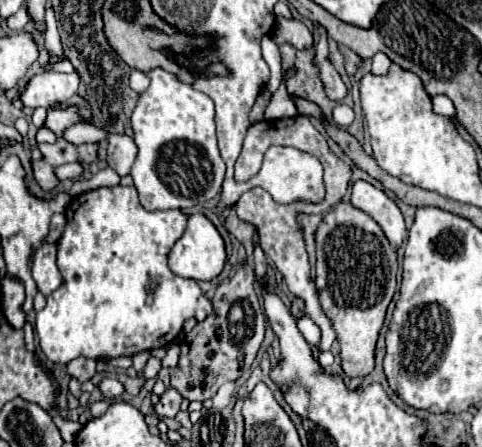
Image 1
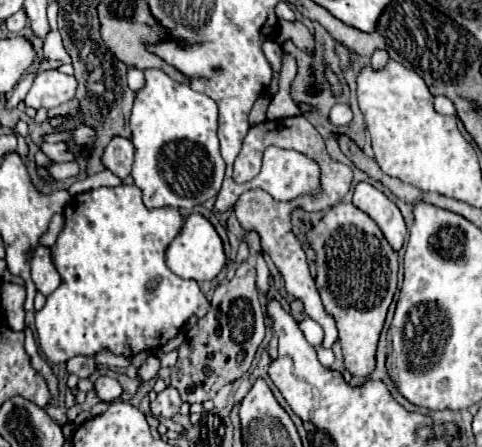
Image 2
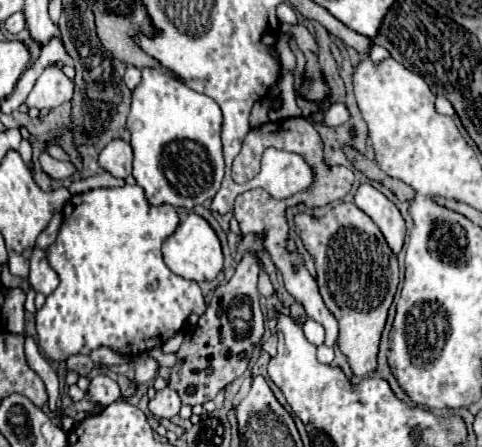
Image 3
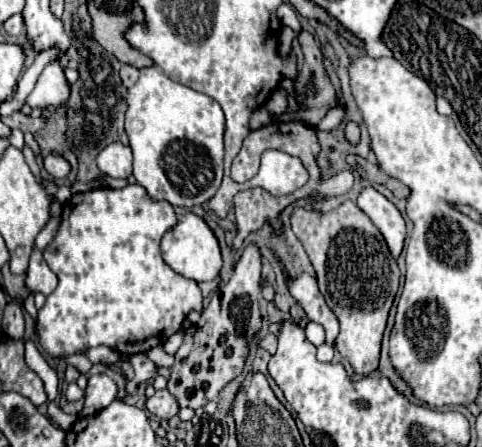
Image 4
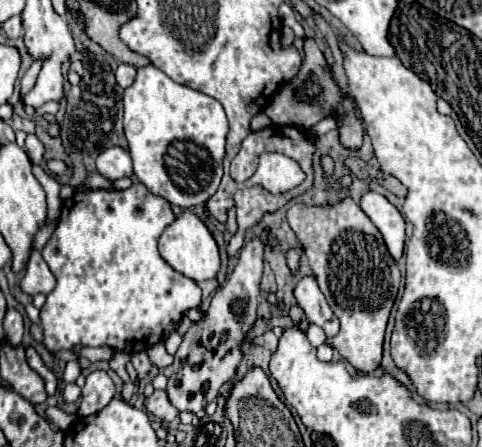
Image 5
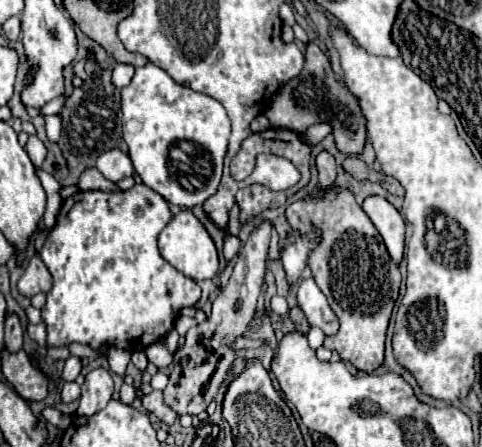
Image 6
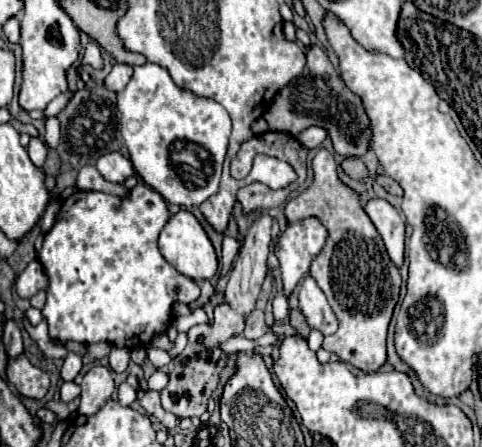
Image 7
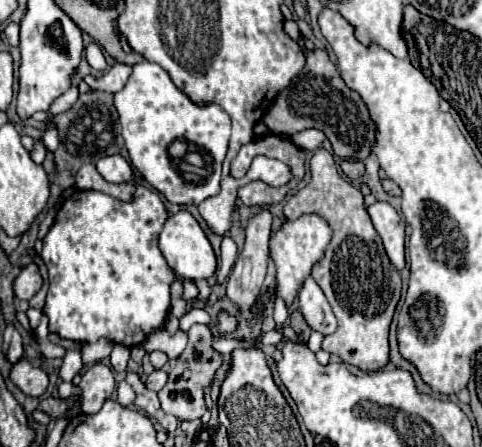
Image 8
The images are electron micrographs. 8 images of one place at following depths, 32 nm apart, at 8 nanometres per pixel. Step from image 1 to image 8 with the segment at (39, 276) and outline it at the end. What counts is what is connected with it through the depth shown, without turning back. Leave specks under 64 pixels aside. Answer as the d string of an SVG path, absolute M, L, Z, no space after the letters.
M28 264L14 280L14 294L20 298L20 300L30 300L40 288L42 288L44 280L42 280L42 274L38 270L36 264Z

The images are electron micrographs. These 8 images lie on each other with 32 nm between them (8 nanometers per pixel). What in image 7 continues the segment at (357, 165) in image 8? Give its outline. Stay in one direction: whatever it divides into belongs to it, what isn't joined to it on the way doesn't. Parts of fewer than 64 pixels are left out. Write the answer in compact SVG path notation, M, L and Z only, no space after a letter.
M346 158L346 160L342 162L342 170L344 170L350 178L356 178L356 180L364 178L364 162L362 162L360 158Z

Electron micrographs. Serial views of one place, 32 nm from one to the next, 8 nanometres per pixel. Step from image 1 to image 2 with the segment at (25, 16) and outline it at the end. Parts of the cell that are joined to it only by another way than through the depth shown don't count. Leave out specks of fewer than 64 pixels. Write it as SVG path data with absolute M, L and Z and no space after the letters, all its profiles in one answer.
M18 10L16 14L12 14L8 20L6 20L6 26L10 32L20 32L24 26L28 24L28 16L24 10Z

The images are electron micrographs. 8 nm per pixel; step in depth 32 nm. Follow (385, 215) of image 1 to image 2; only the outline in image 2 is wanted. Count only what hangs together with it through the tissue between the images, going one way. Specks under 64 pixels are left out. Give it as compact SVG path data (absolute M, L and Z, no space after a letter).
M358 182L354 188L352 204L366 212L384 232L386 240L394 250L402 248L404 236L406 236L406 224L398 210L398 206L378 188L374 188L368 182Z

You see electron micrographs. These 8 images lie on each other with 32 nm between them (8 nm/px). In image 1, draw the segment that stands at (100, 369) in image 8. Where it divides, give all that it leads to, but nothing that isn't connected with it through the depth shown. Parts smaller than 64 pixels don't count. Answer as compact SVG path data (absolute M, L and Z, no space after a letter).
M104 378L104 380L100 382L100 390L104 392L104 396L106 396L106 398L124 394L124 386L122 386L118 380L112 380L112 378Z

